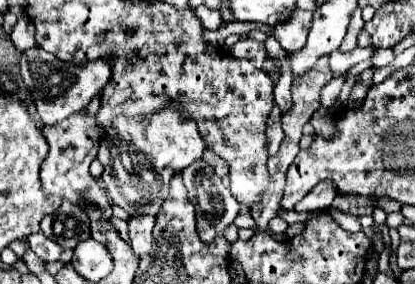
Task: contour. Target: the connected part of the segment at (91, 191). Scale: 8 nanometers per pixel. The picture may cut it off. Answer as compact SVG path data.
M85 112L73 114L61 124L55 126L43 126L43 134L49 144L49 152L45 162L41 164L41 184L43 184L43 194L49 198L63 198L69 200L75 206L81 206L83 210L95 208L103 218L111 218L113 210L107 202L105 192L95 184L91 178L89 166L97 158L99 150L99 138L101 130L97 128L95 118L89 118Z

